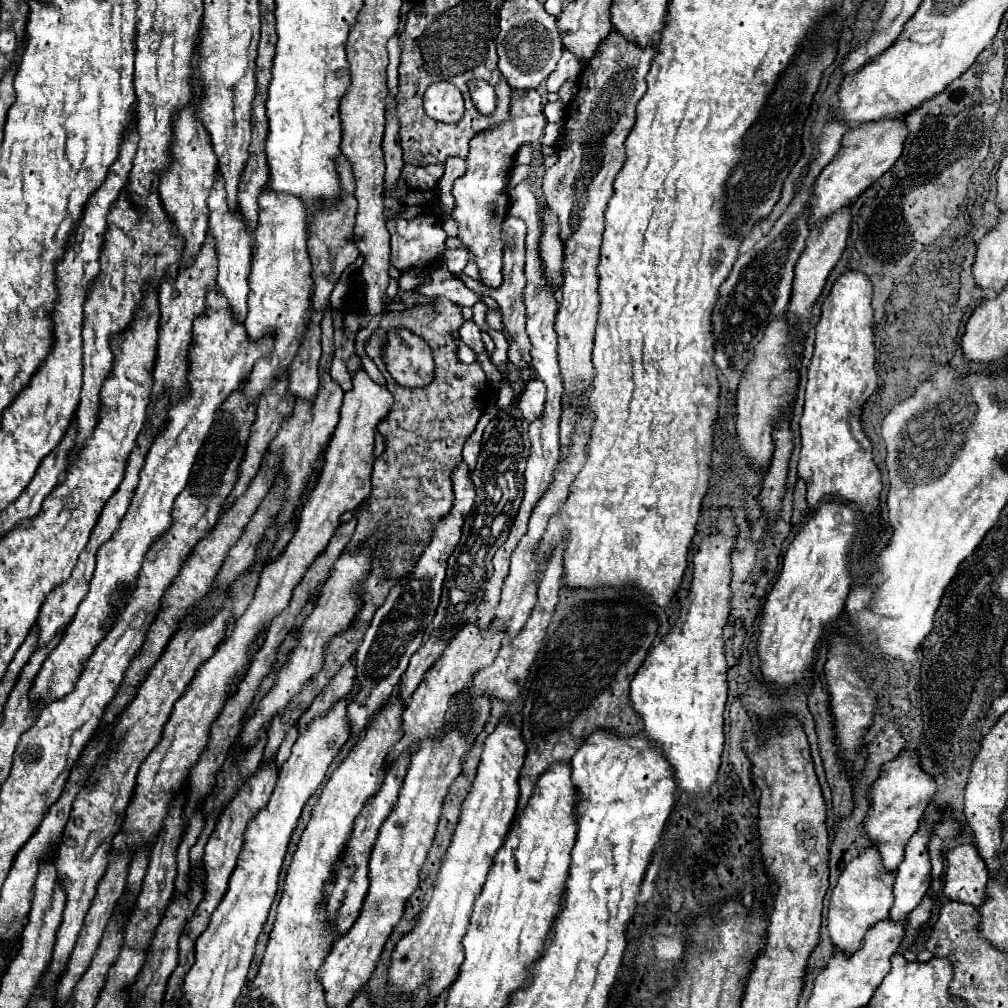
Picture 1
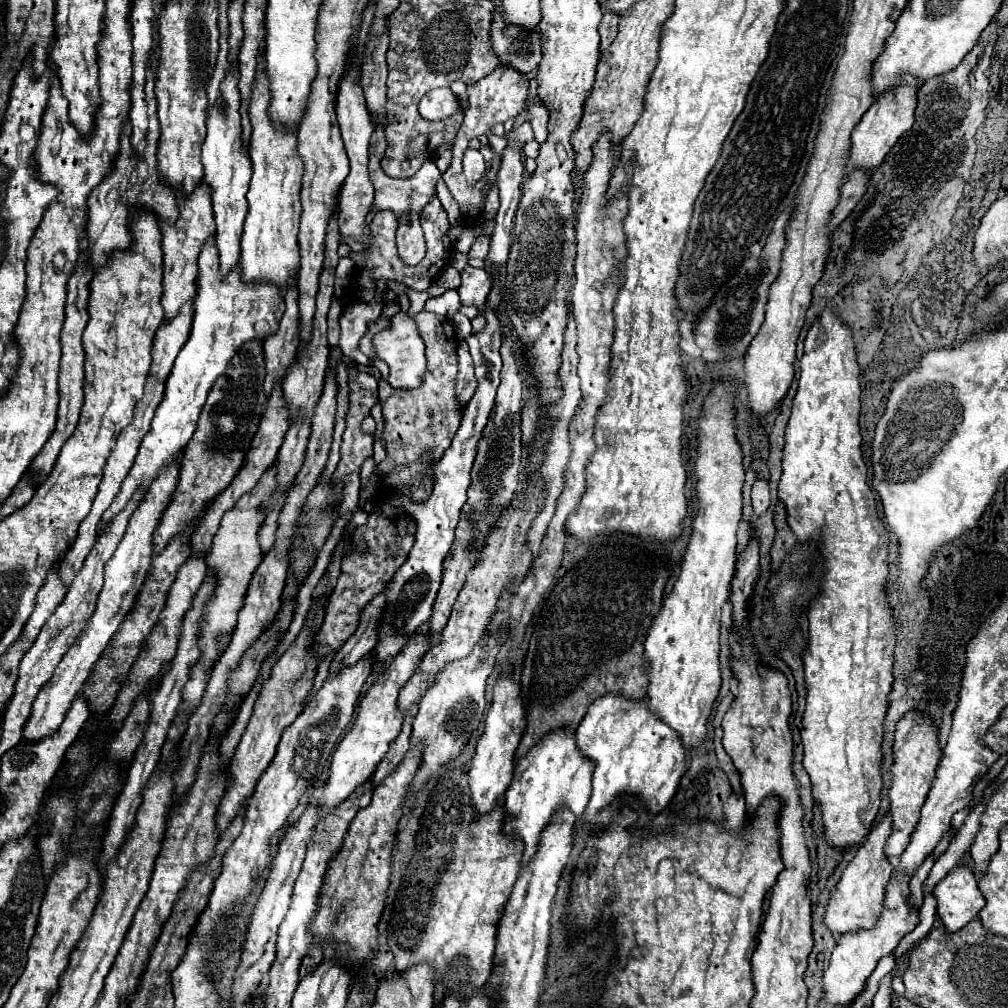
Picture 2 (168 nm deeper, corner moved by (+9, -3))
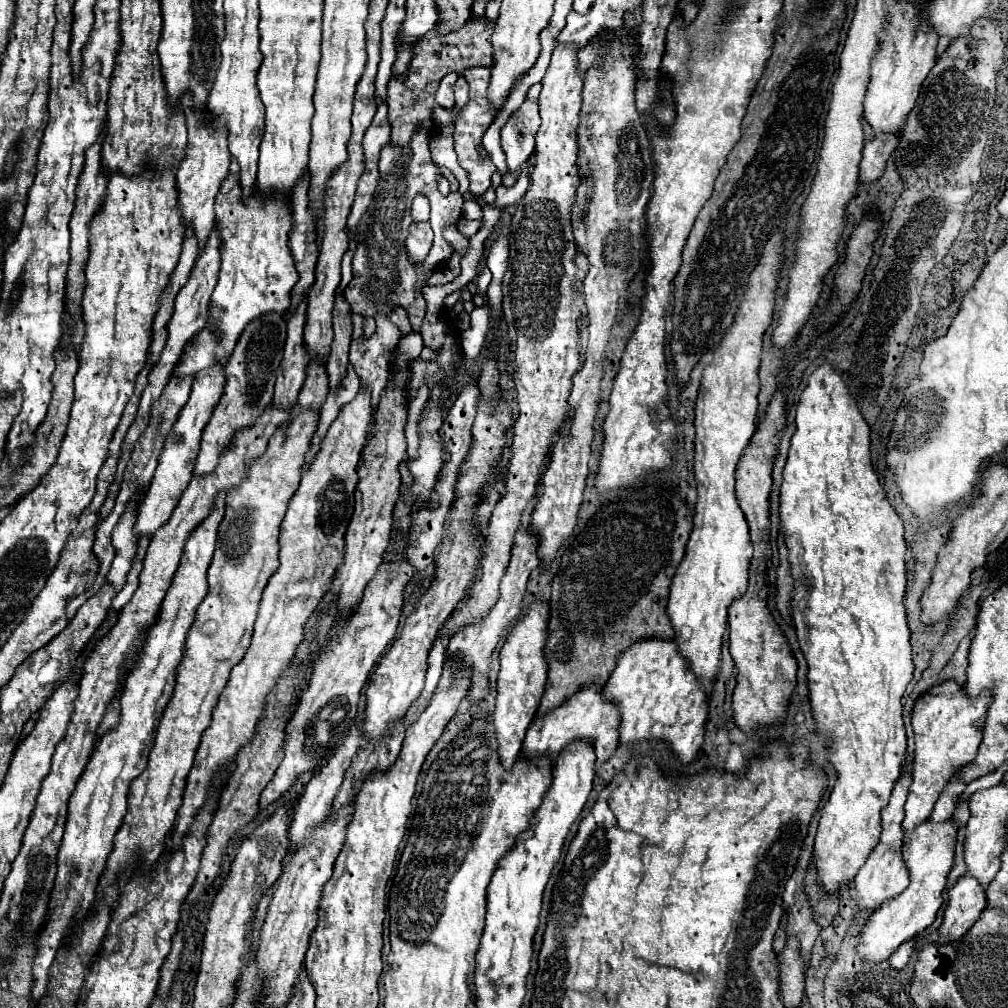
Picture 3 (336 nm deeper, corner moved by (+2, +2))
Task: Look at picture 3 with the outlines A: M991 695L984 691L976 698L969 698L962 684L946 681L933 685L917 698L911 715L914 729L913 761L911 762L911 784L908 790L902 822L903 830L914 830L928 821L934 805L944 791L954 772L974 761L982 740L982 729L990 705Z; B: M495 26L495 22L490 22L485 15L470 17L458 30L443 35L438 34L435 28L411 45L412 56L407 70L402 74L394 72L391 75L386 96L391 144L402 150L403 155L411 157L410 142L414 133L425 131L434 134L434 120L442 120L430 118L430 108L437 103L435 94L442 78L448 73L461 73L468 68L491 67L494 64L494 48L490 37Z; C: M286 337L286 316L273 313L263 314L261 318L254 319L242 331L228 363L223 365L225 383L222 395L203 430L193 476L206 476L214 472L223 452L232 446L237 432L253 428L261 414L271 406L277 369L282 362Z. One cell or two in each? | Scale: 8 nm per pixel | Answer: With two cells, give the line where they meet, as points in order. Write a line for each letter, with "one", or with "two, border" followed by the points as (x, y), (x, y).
A: one
B: one
C: one

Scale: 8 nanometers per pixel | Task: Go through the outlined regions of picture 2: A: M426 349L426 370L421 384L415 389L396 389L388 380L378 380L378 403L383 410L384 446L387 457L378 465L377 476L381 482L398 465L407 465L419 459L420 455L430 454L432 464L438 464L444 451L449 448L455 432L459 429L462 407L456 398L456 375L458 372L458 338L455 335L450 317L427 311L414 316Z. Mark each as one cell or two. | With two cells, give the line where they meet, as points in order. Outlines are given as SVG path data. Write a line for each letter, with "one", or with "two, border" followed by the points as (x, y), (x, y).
A: one

